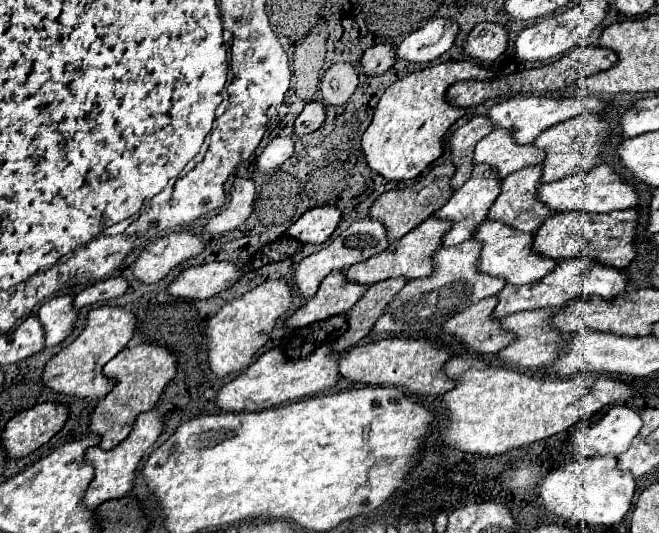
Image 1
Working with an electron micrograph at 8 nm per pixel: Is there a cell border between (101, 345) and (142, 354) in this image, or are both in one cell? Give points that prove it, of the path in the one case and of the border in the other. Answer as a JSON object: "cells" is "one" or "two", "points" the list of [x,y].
{"cells":"two","points":[[97,401],[105,397],[114,385],[113,380],[105,377],[103,367],[126,347]]}

